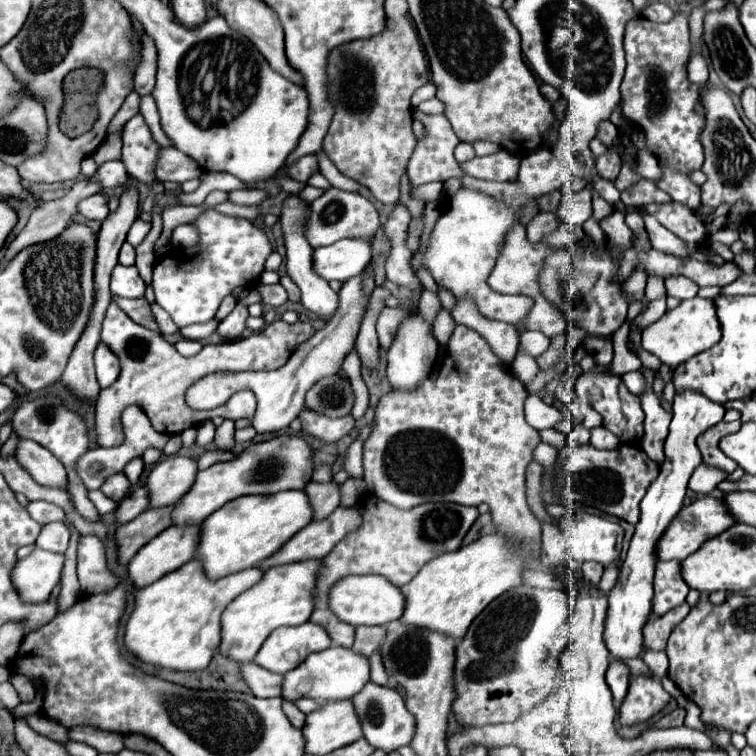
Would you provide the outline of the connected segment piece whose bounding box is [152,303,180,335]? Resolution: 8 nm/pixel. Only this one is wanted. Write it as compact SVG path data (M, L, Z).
M156 303L152 305L152 313L154 313L156 323L160 325L160 329L162 329L164 335L172 335L172 333L178 333L178 331L180 331L180 327L172 321L172 317L170 317L164 309L160 309Z

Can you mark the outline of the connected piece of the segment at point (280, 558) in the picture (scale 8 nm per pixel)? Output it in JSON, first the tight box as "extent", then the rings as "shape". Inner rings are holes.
{"extent":[258,507,360,571],"shape":[[[338,507],[328,519],[324,521],[312,521],[310,525],[306,525],[304,529],[300,529],[288,543],[284,543],[274,555],[270,555],[268,559],[264,559],[258,569],[260,571],[268,571],[270,567],[278,567],[278,565],[286,565],[286,563],[298,563],[298,561],[306,561],[306,559],[324,559],[334,545],[344,539],[350,531],[354,531],[360,525],[360,515],[356,509],[350,507]]]}

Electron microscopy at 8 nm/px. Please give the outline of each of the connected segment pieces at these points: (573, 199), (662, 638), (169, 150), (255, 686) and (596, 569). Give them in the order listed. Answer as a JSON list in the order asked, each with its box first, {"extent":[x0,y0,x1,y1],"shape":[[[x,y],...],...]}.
[{"extent":[558,189,592,225],"shape":[[[582,189],[574,195],[564,195],[558,215],[570,225],[582,225],[592,217],[592,193],[588,189]]]},{"extent":[644,603,690,651],"shape":[[[684,603],[672,611],[668,611],[668,615],[662,615],[660,619],[656,619],[654,623],[648,623],[644,627],[644,647],[648,651],[664,651],[668,637],[672,633],[672,629],[690,613],[690,605]]]},{"extent":[154,147,202,183],"shape":[[[162,147],[158,157],[160,159],[156,159],[154,175],[160,183],[164,183],[164,181],[184,183],[188,179],[200,177],[200,173],[202,173],[196,167],[196,163],[192,163],[192,159],[188,159],[188,155],[184,155],[182,151],[176,151],[174,147]]]},{"extent":[242,663,282,697],"shape":[[[256,663],[242,665],[242,677],[256,697],[276,697],[282,691],[282,675],[272,673]]]},{"extent":[580,561,604,585],"shape":[[[588,561],[588,563],[584,563],[580,569],[582,569],[586,581],[590,581],[592,585],[598,585],[598,581],[600,581],[600,577],[602,577],[602,571],[604,571],[604,567],[602,567],[600,563]]]}]

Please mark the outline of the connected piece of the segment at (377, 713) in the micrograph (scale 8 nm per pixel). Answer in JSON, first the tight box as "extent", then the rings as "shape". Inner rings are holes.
{"extent":[352,681,414,753],"shape":[[[370,681],[364,685],[364,689],[360,693],[356,693],[352,697],[352,703],[354,703],[356,715],[362,723],[364,737],[368,739],[368,743],[372,743],[372,747],[384,749],[386,753],[390,753],[390,751],[396,751],[398,747],[410,743],[410,739],[414,735],[414,719],[412,719],[412,713],[406,709],[402,695],[396,689],[382,687],[382,685],[376,685]]]}

